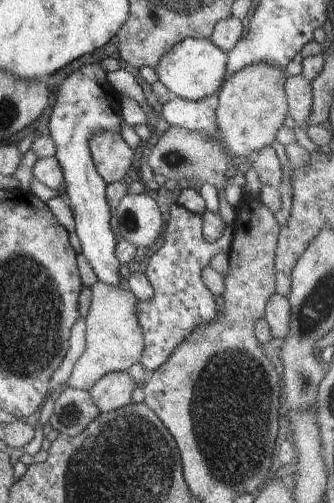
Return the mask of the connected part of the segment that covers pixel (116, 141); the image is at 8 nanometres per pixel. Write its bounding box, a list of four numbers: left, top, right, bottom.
[89,131,133,184]

